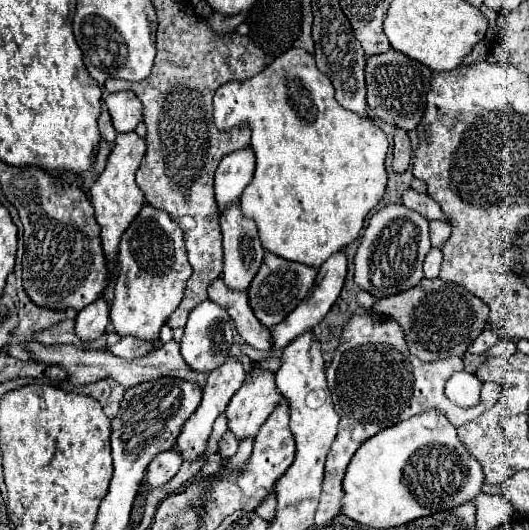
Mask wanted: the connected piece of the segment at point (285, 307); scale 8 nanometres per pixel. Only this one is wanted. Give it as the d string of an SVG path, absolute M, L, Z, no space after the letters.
M265 253L263 263L257 271L257 275L253 277L247 295L249 295L249 305L255 313L255 317L265 325L265 327L273 327L277 323L281 323L295 307L299 301L305 299L307 291L313 287L317 269L311 269L307 265L299 265L287 259L281 259L273 253Z

